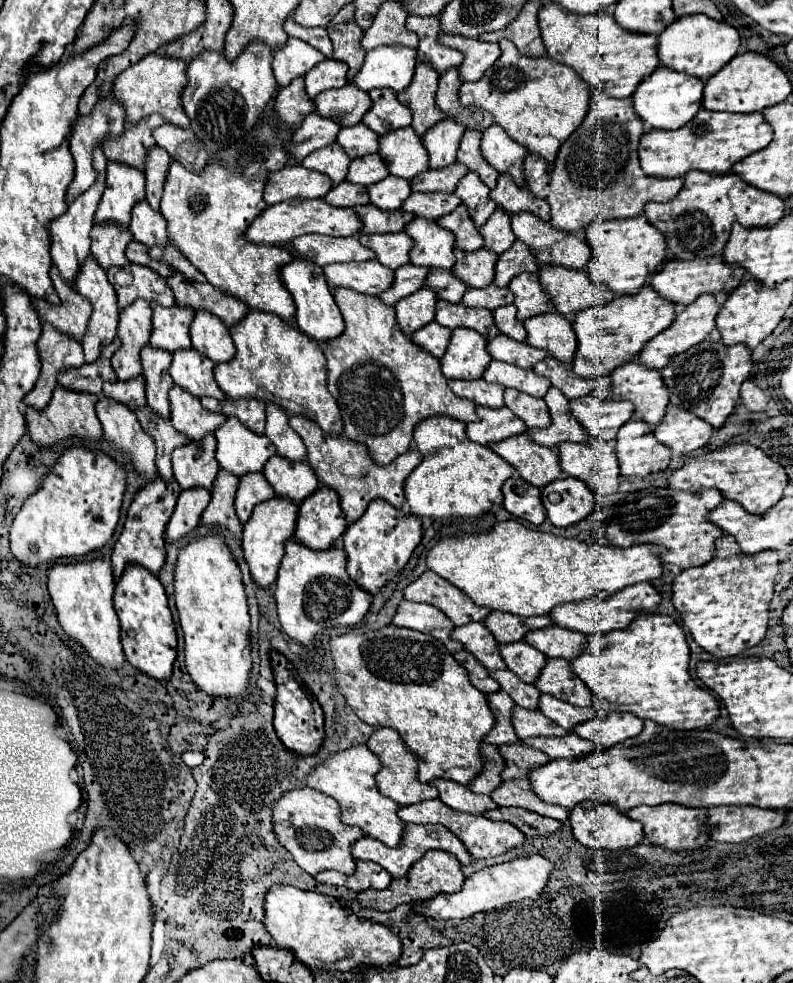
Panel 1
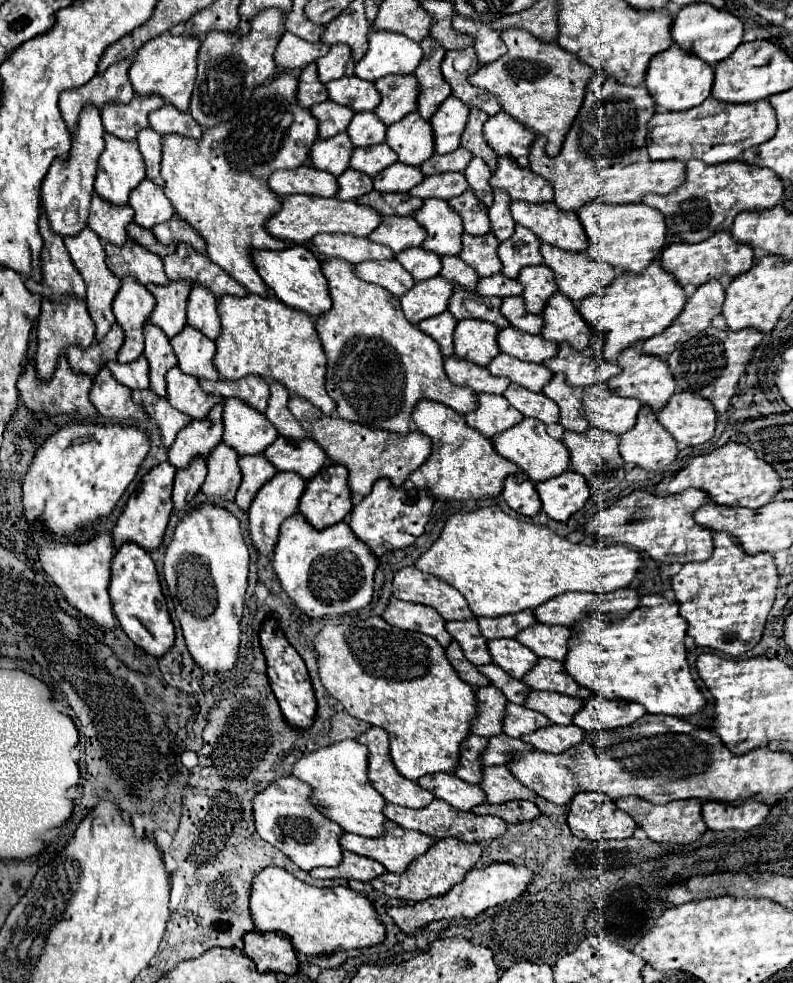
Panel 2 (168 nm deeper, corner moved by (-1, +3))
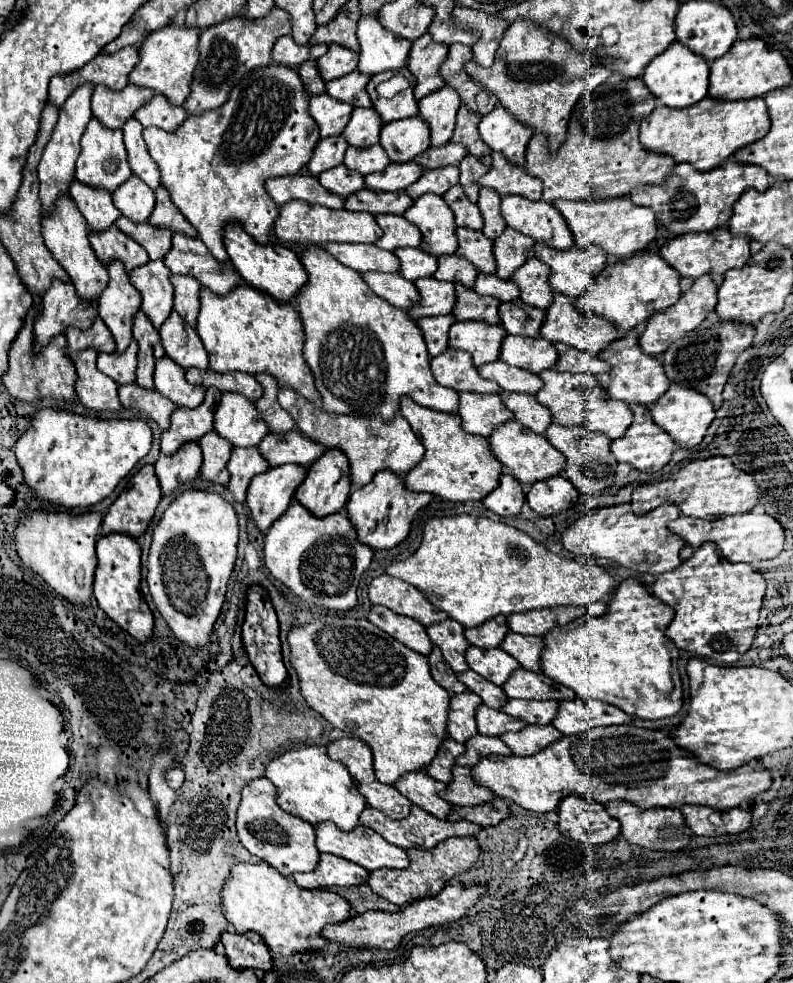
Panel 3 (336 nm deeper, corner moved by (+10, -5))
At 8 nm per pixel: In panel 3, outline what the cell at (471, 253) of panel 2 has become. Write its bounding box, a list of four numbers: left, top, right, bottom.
[456,229,496,273]

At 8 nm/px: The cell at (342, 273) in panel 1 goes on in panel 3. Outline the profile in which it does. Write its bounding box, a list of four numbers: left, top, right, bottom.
[362,271,418,309]

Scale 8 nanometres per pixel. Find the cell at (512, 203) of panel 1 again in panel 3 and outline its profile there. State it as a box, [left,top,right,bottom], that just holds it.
[478,153,542,201]

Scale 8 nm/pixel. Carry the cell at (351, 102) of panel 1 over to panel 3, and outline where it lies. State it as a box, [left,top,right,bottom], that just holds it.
[326,71,372,107]

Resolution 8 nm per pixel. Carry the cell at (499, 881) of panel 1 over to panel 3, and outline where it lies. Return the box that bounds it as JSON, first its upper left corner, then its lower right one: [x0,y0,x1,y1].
[324,883,488,949]

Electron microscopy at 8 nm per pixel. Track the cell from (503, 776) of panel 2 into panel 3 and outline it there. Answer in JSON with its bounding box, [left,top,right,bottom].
[444,767,496,807]

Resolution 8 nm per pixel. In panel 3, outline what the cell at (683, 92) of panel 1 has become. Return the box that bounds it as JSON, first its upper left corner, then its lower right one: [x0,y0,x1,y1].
[642,43,708,109]

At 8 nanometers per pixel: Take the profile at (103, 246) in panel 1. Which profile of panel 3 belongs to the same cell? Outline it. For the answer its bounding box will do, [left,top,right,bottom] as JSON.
[70,181,122,233]

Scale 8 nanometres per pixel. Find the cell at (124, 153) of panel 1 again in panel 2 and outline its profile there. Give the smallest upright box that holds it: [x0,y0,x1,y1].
[101,93,165,141]

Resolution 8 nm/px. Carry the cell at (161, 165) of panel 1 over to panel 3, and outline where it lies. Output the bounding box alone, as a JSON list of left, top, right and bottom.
[122,117,160,189]

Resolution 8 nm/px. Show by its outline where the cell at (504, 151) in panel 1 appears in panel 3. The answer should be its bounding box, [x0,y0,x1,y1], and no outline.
[478,105,534,165]

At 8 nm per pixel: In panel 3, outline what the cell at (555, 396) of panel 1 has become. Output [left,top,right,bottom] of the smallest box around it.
[534,373,598,425]

